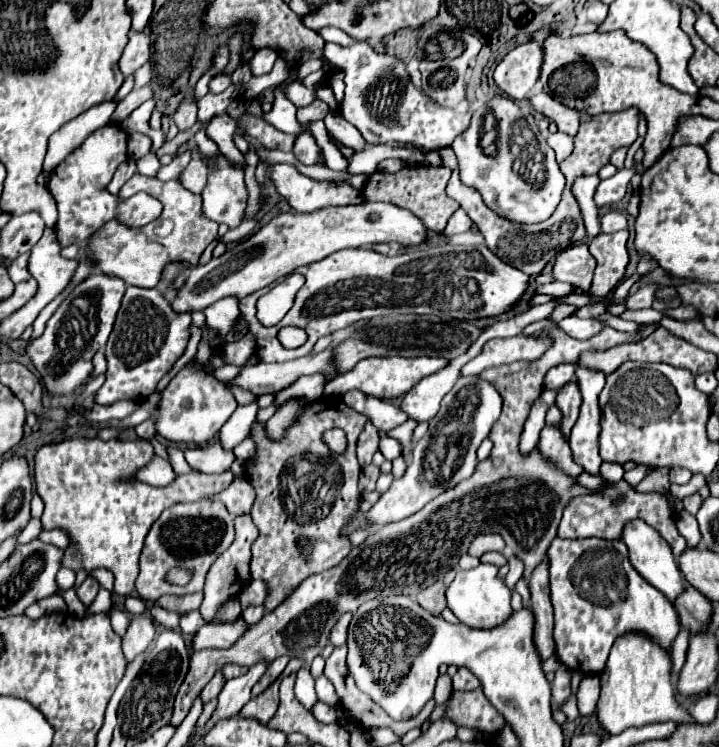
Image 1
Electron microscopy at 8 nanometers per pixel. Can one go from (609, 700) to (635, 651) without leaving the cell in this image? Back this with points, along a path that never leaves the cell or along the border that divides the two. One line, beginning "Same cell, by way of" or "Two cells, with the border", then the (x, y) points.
Same cell, by way of (624, 663)

